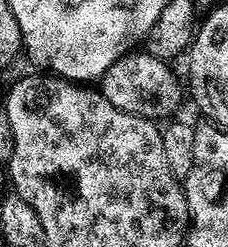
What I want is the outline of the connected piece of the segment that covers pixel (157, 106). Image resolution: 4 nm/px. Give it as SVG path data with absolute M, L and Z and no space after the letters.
M134 49L120 55L101 75L100 93L115 105L115 109L123 109L123 113L154 121L164 120L169 117L164 115L171 114L181 103L181 83L169 67L172 66L166 60L150 55L144 49Z

